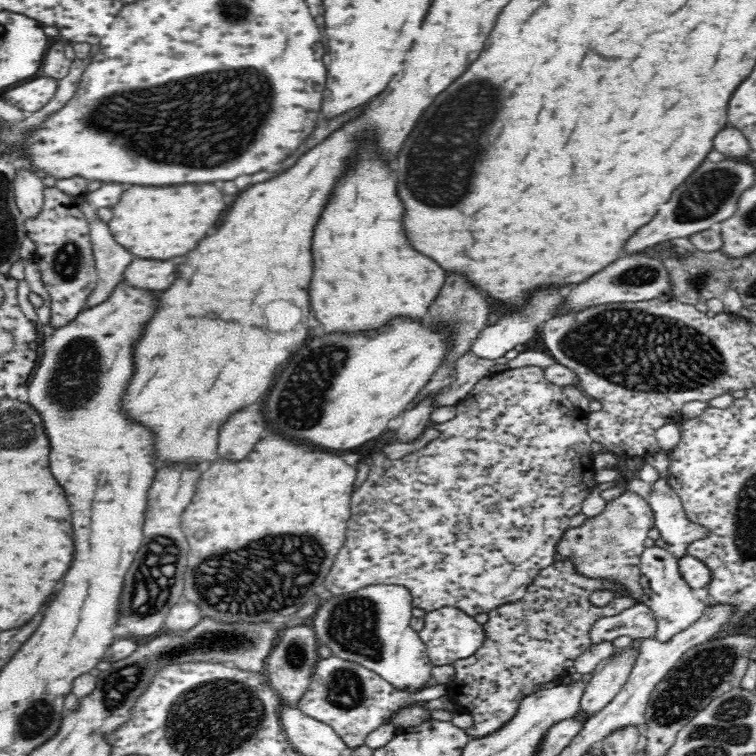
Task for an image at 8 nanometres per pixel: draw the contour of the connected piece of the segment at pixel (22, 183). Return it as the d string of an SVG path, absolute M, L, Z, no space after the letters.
M31 168L16 169L12 184L16 195L16 204L25 219L37 215L43 207L45 189L43 178Z

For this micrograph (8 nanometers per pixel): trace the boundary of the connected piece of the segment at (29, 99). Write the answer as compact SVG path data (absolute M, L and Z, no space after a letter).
M36 76L33 80L8 90L4 100L24 112L35 113L50 102L56 89L57 81L53 78Z

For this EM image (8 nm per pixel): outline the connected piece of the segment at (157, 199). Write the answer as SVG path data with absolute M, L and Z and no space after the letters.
M174 184L174 186L162 186L162 188L146 188L146 186L130 186L124 190L124 194L113 206L112 218L107 222L114 239L122 244L126 250L130 250L136 258L168 260L174 256L188 254L198 246L202 238L208 236L208 230L216 226L216 222L222 218L228 204L224 204L224 192L214 184Z

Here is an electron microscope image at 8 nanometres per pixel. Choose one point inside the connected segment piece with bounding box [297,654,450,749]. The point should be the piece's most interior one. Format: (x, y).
(354, 700)

